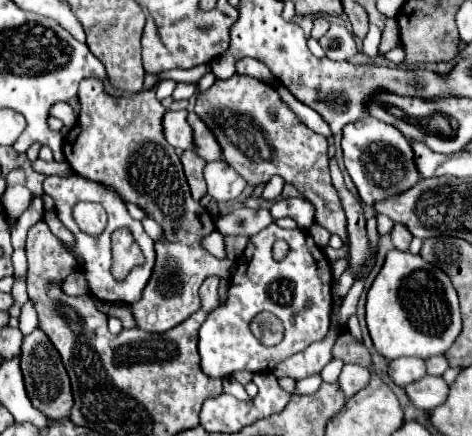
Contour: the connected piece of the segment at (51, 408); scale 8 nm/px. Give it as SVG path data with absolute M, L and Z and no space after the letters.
M34 330L30 336L24 338L20 366L22 366L22 374L24 374L26 392L30 396L30 402L34 404L34 408L38 408L42 414L46 414L48 420L68 418L72 404L74 404L70 380L68 380L68 374L64 370L58 350L52 346L52 342L46 338L46 334L42 334L42 330Z

